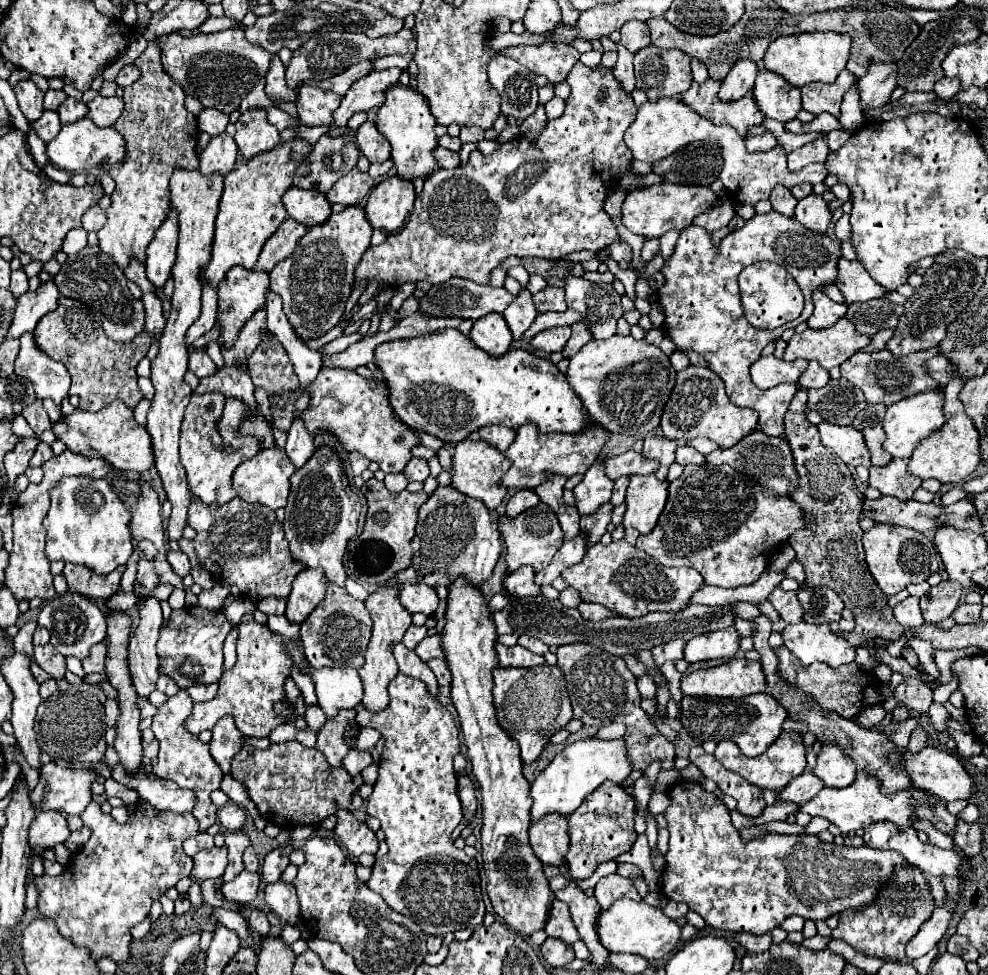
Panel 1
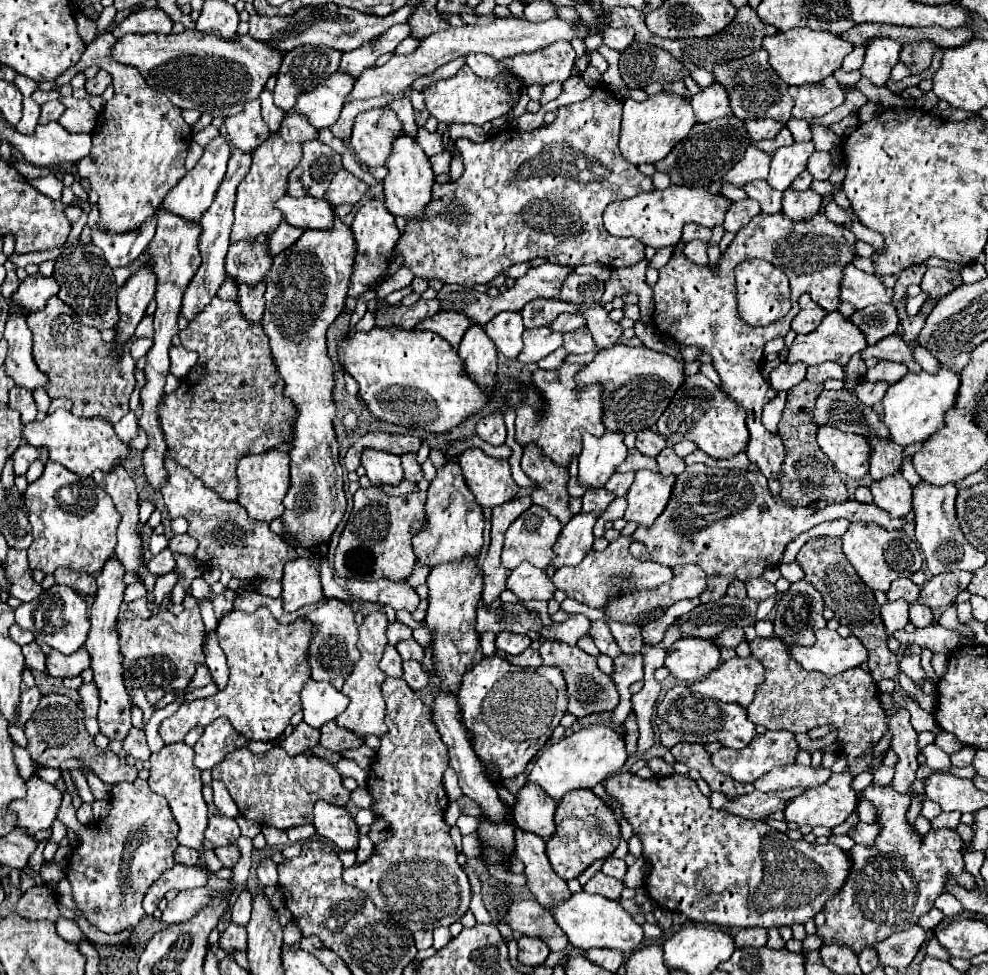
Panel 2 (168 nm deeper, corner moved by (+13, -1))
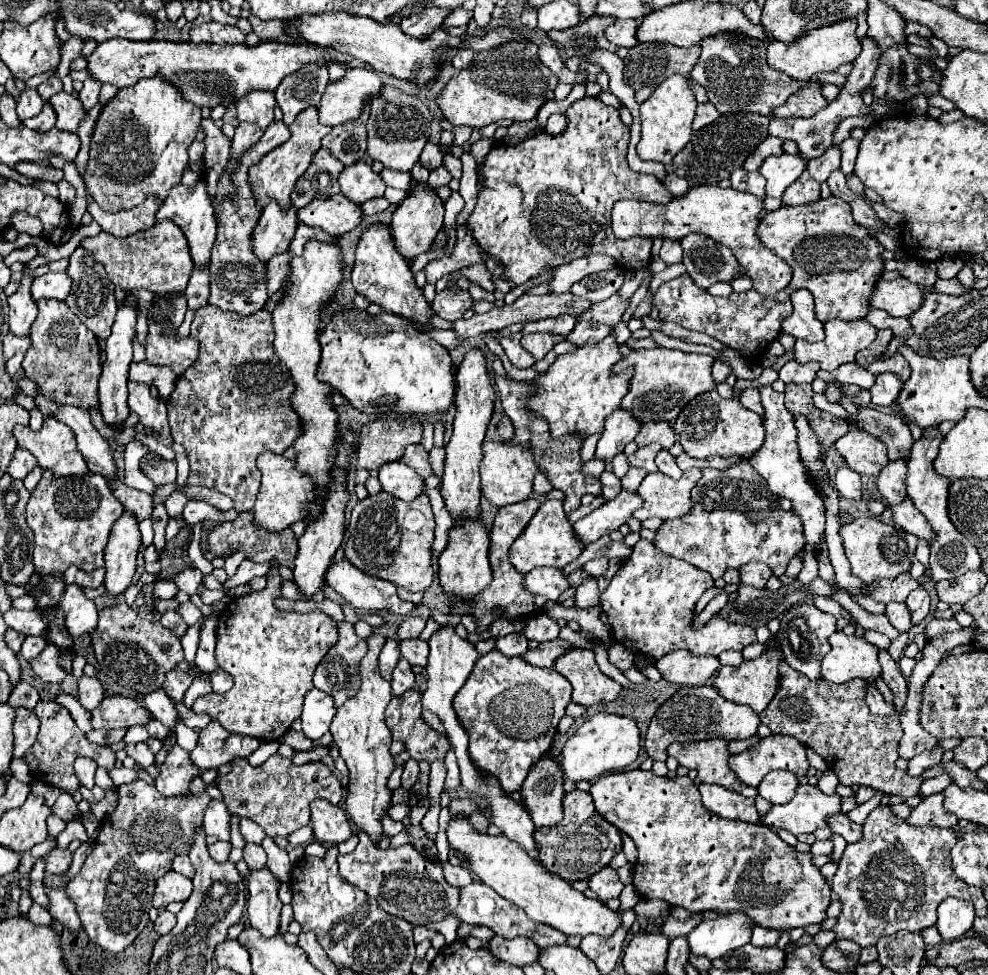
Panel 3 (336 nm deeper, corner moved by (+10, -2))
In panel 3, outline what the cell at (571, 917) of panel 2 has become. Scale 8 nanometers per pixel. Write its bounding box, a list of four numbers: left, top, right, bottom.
[446,819,622,937]

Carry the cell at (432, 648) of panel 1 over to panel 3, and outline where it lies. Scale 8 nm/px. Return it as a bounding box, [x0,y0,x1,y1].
[400,639,428,665]

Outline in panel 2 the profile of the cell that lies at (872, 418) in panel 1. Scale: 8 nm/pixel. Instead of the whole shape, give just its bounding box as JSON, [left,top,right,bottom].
[869,438,903,480]

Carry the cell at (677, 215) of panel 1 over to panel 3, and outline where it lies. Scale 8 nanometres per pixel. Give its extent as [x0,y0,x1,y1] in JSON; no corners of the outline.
[612,185,792,295]

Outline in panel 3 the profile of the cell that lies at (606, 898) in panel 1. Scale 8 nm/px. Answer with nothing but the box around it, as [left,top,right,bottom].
[588,867,624,901]

